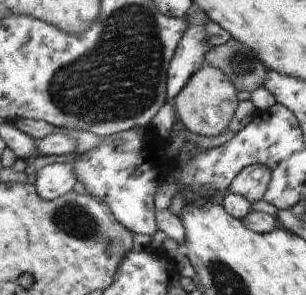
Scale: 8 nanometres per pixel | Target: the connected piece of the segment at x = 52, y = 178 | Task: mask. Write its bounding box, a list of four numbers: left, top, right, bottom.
[34,163,77,200]

